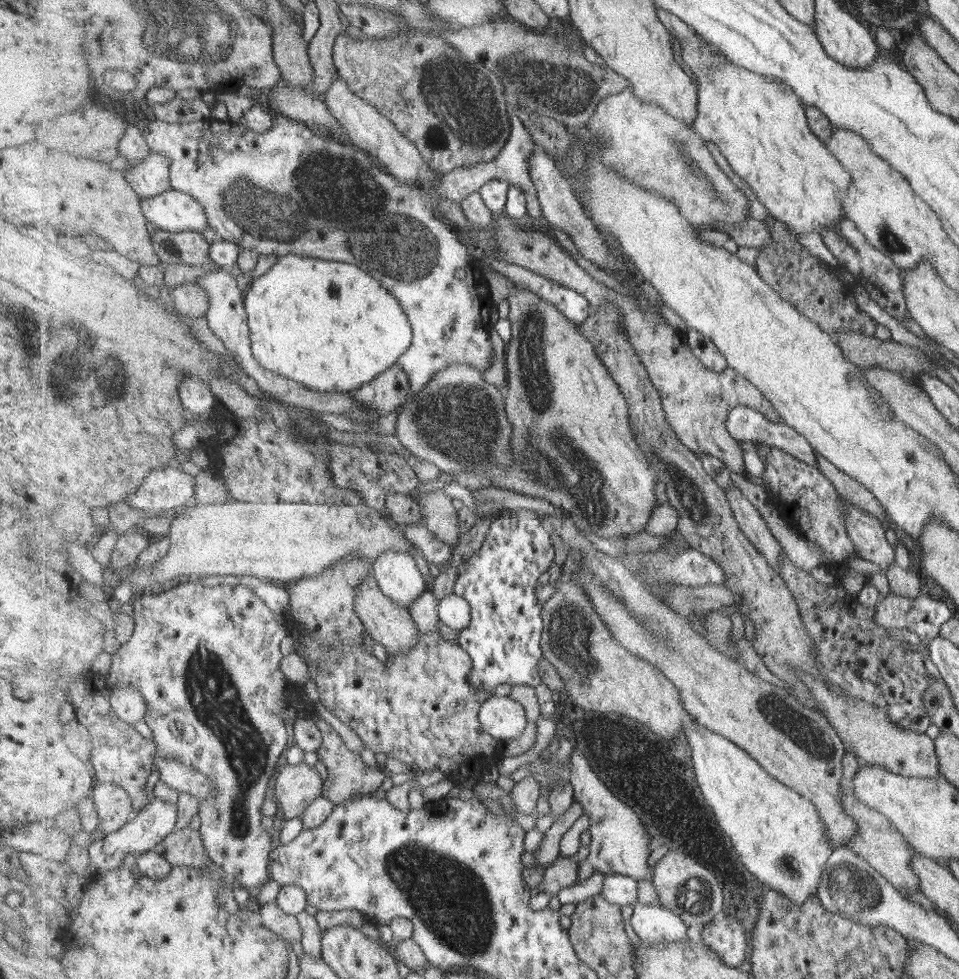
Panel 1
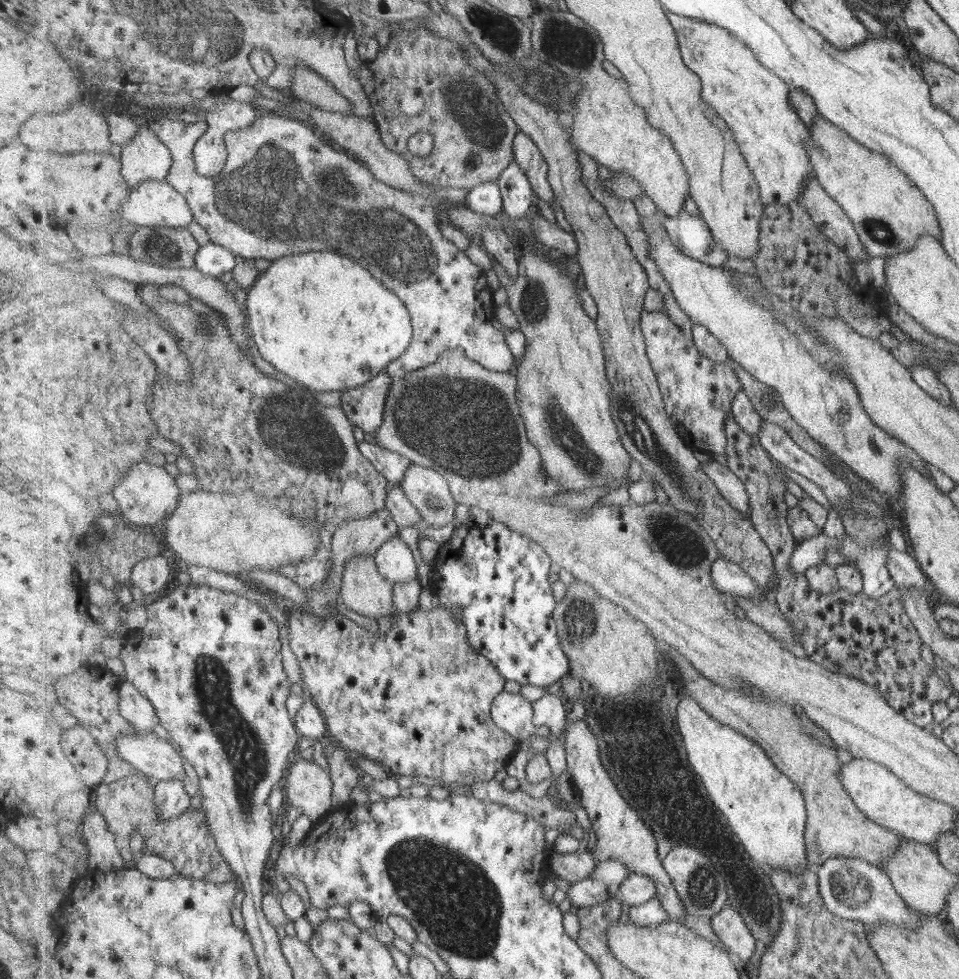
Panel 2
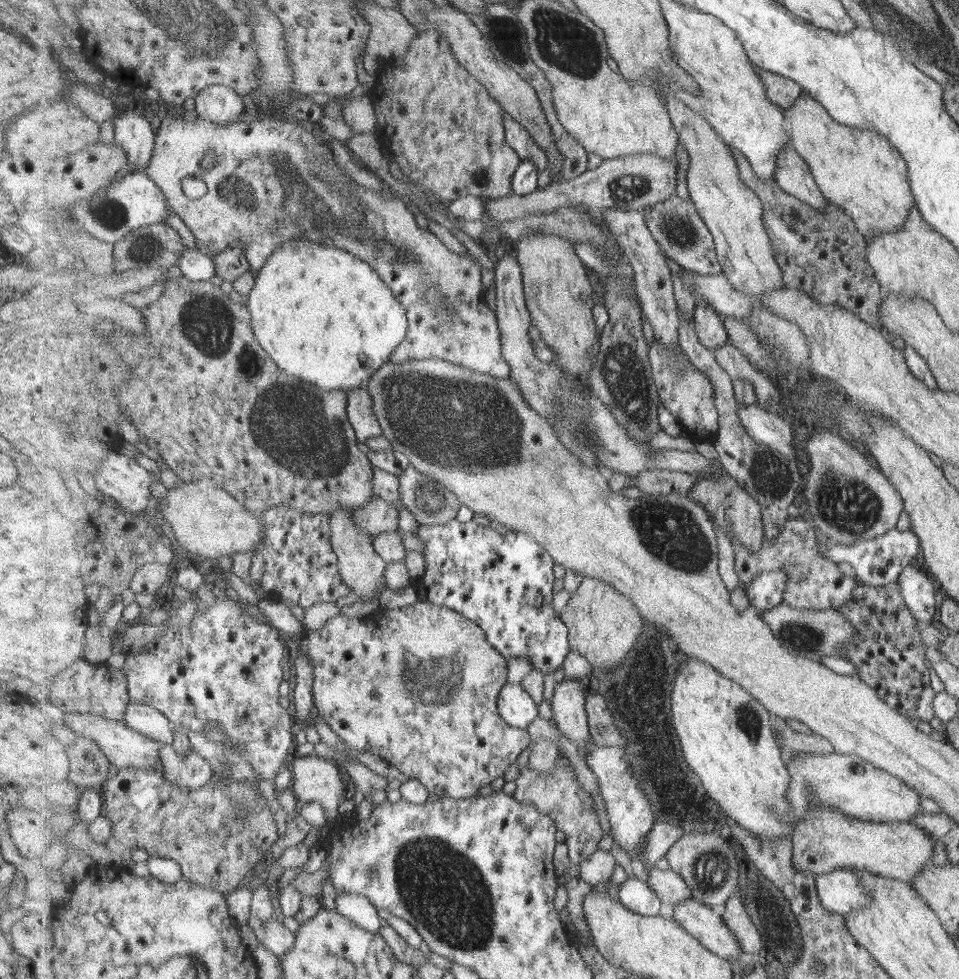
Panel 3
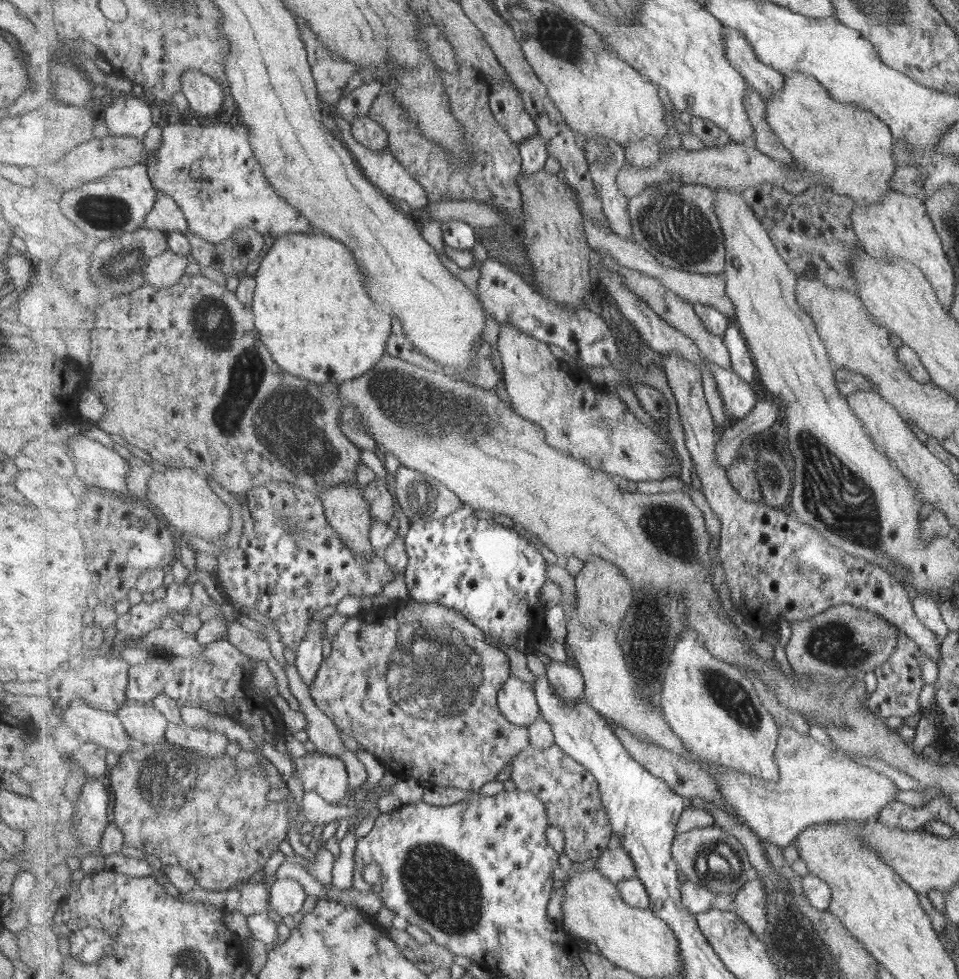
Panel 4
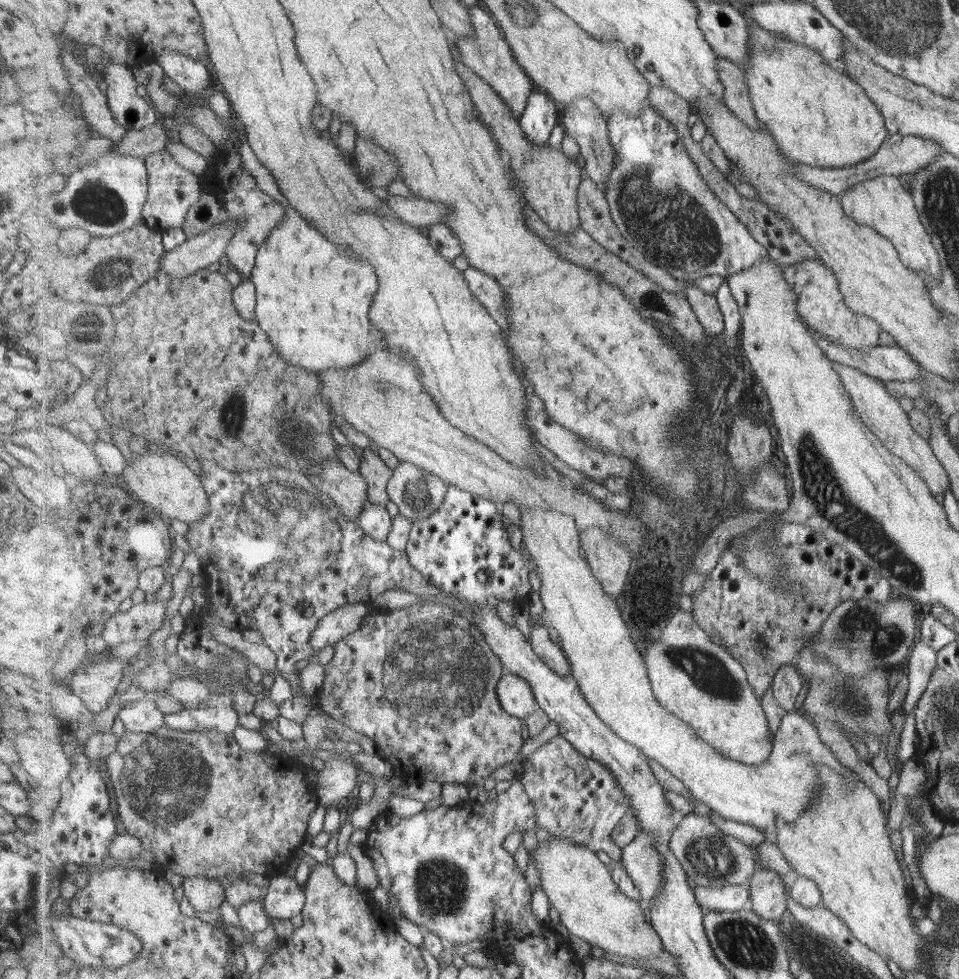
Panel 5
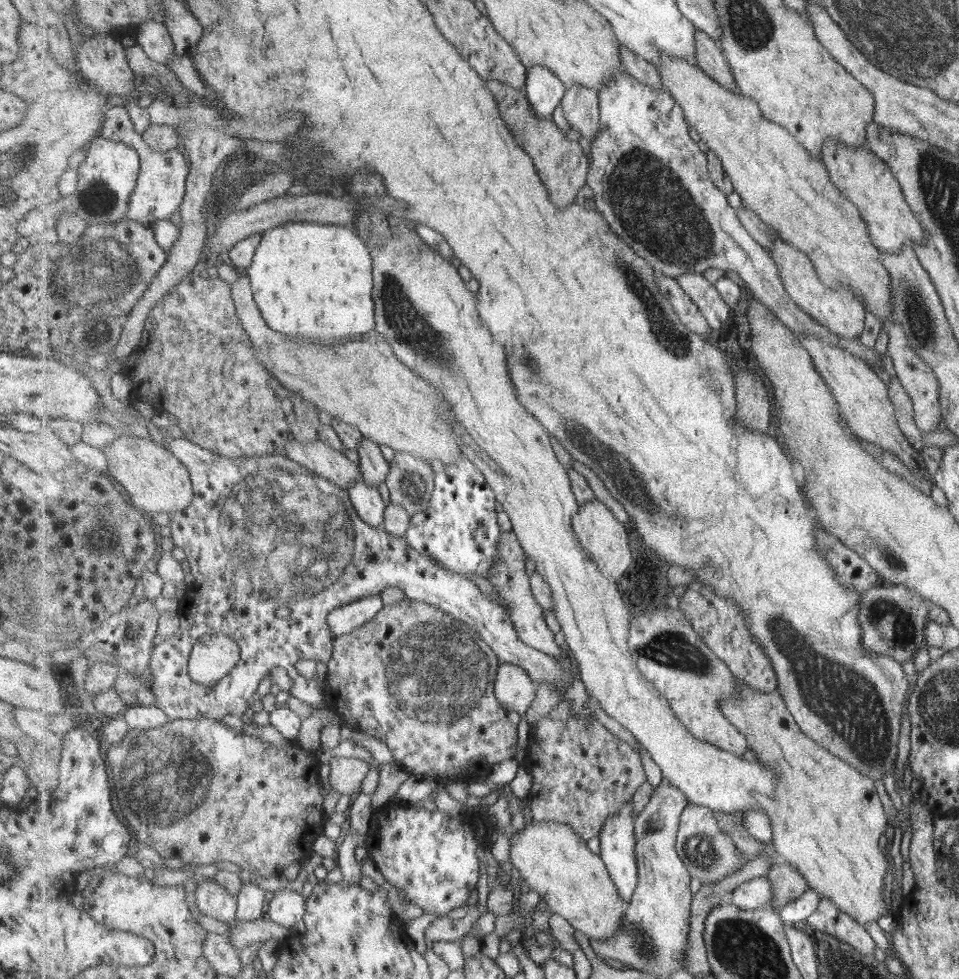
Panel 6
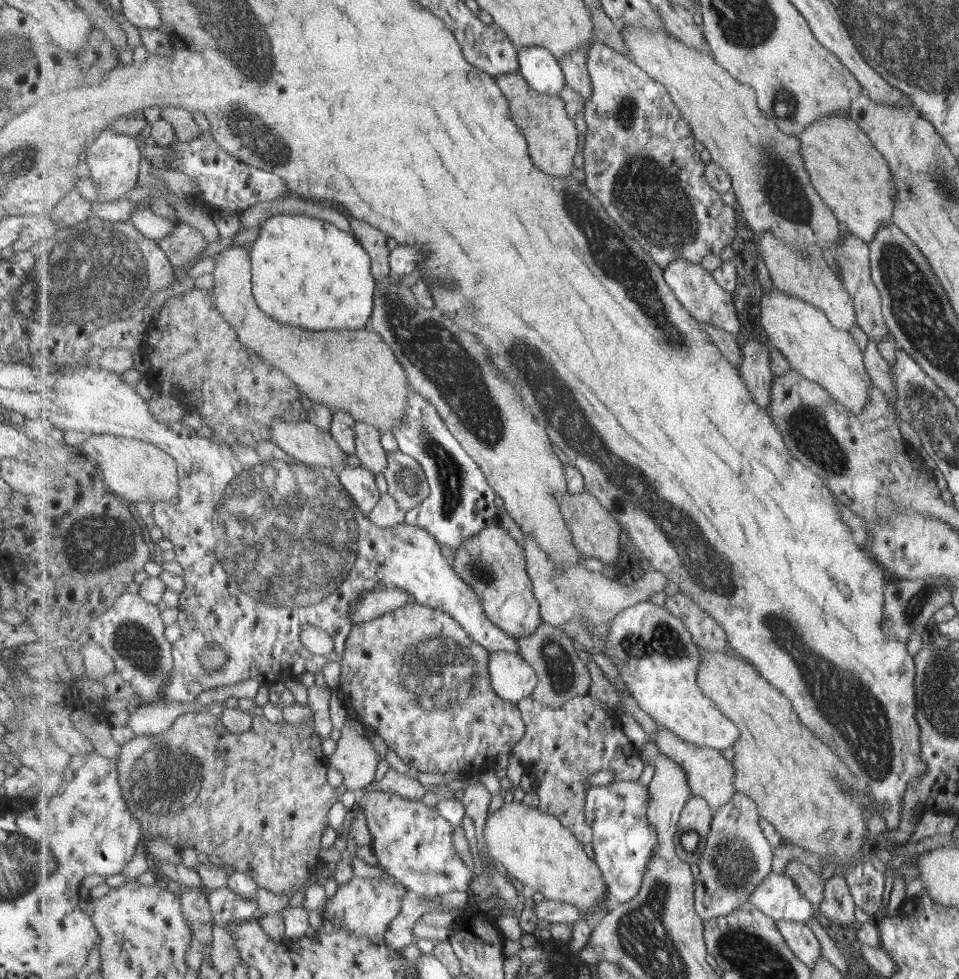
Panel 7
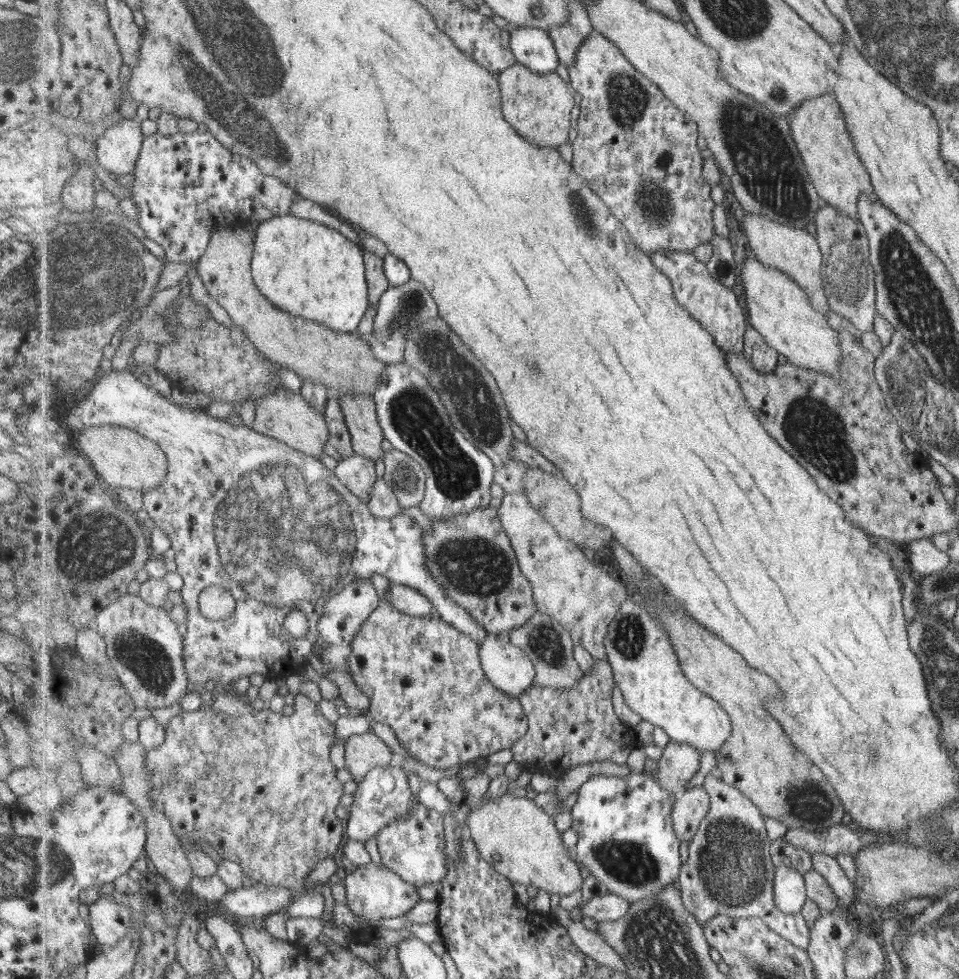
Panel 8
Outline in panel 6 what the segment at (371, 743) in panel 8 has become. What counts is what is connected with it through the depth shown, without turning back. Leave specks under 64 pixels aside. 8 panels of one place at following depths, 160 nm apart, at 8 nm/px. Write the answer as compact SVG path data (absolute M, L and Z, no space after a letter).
M333 757L330 765L330 786L339 794L356 798L362 793L362 784L370 765L362 759L352 757Z

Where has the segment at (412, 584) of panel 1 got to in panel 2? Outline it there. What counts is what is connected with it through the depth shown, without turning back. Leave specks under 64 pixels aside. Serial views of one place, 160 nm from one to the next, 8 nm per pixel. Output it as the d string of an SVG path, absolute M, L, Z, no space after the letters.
M398 535L383 543L375 554L376 563L384 577L393 584L417 579L417 562L411 548Z

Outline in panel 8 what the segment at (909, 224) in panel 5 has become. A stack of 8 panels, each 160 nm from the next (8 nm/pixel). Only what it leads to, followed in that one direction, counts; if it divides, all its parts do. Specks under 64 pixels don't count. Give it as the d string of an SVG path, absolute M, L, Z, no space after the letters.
M829 93L803 101L792 112L789 121L806 171L818 189L823 203L836 206L840 211L861 221L859 197L868 194L875 200L879 201L879 198L874 191L871 175L863 165L862 157L847 130L847 121L839 101Z

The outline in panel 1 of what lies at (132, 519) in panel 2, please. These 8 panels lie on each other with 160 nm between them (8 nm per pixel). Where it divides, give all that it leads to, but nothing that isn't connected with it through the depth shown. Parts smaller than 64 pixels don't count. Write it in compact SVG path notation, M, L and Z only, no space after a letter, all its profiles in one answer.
M179 467L153 469L139 490L128 496L128 504L135 509L159 515L179 506L188 505L195 496L195 478Z

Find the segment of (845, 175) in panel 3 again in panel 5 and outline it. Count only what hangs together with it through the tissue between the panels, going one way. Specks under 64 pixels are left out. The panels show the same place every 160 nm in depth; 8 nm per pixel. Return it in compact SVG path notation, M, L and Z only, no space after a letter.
M751 18L746 20L752 51L743 71L747 75L751 102L758 119L772 130L782 152L797 163L831 168L856 165L873 156L881 148L887 131L882 112L866 90L851 77L827 64L824 56L813 47L790 41L775 32L767 32Z

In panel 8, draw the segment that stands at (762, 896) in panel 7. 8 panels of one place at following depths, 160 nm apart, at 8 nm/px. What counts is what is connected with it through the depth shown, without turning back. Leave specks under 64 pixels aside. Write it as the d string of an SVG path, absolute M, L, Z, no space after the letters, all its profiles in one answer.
M780 866L776 870L774 901L778 910L785 914L799 914L808 899L804 874L795 868Z

